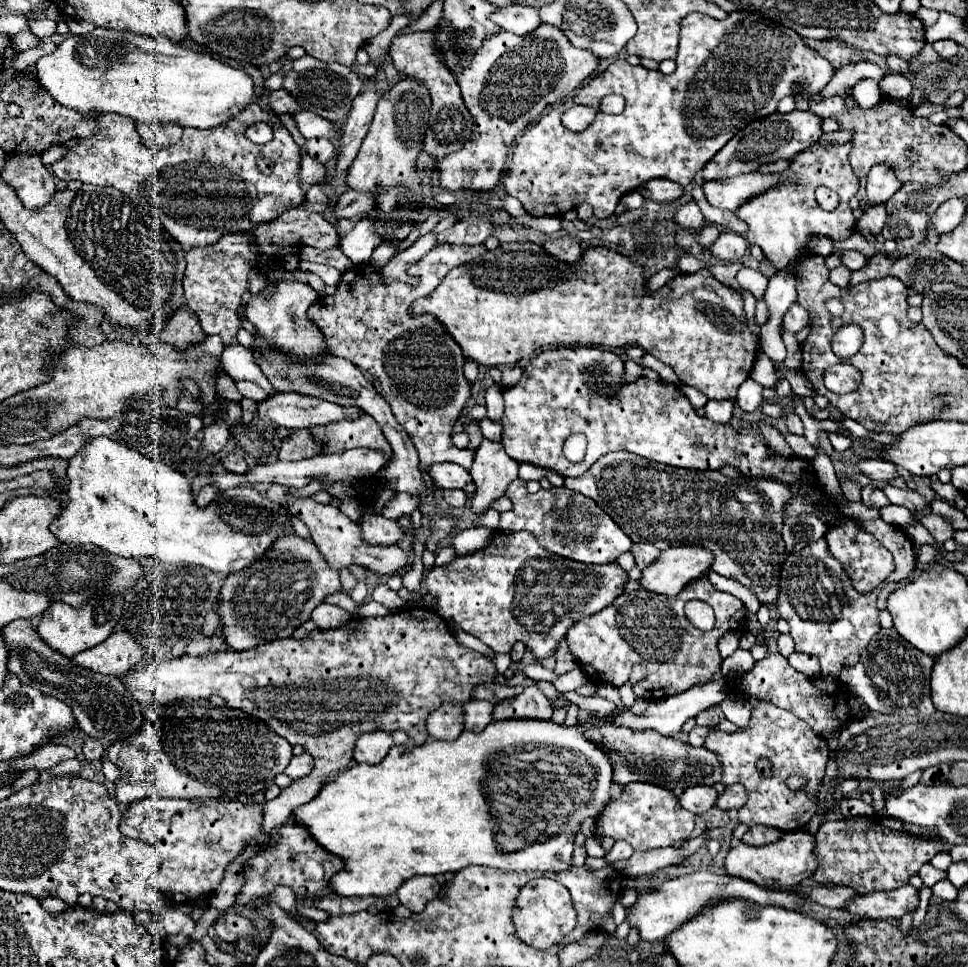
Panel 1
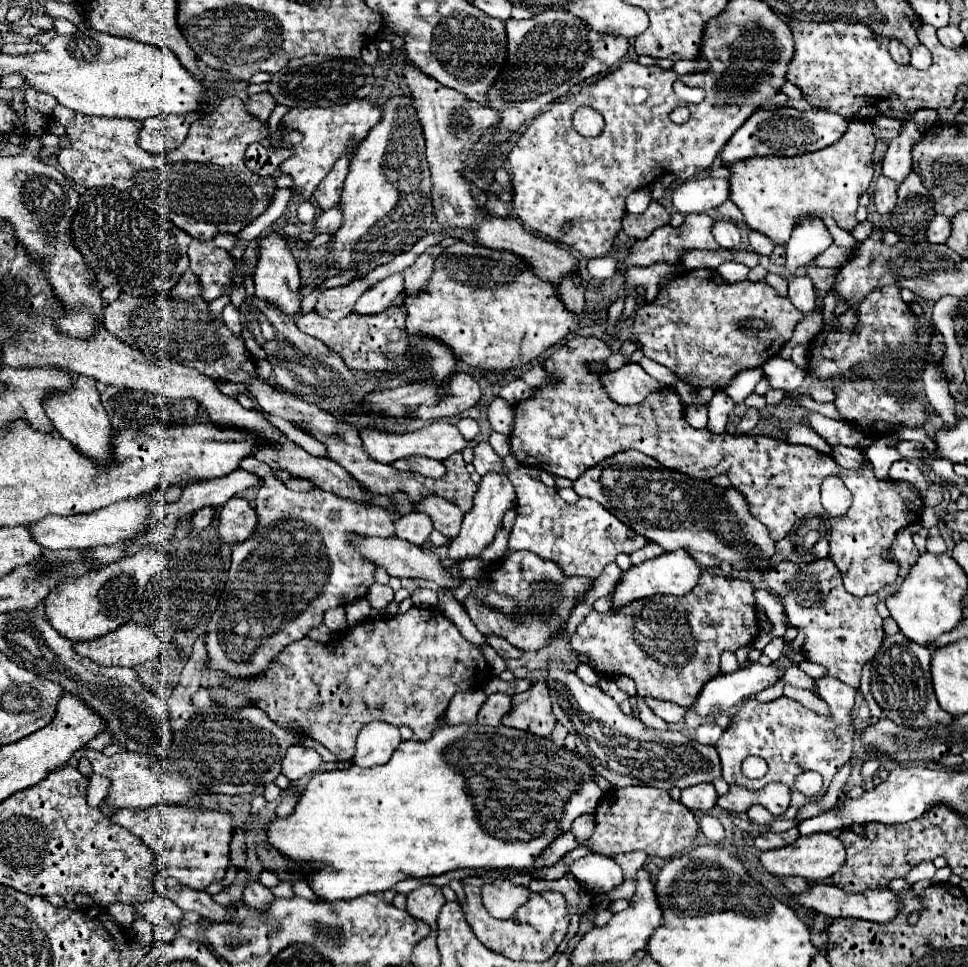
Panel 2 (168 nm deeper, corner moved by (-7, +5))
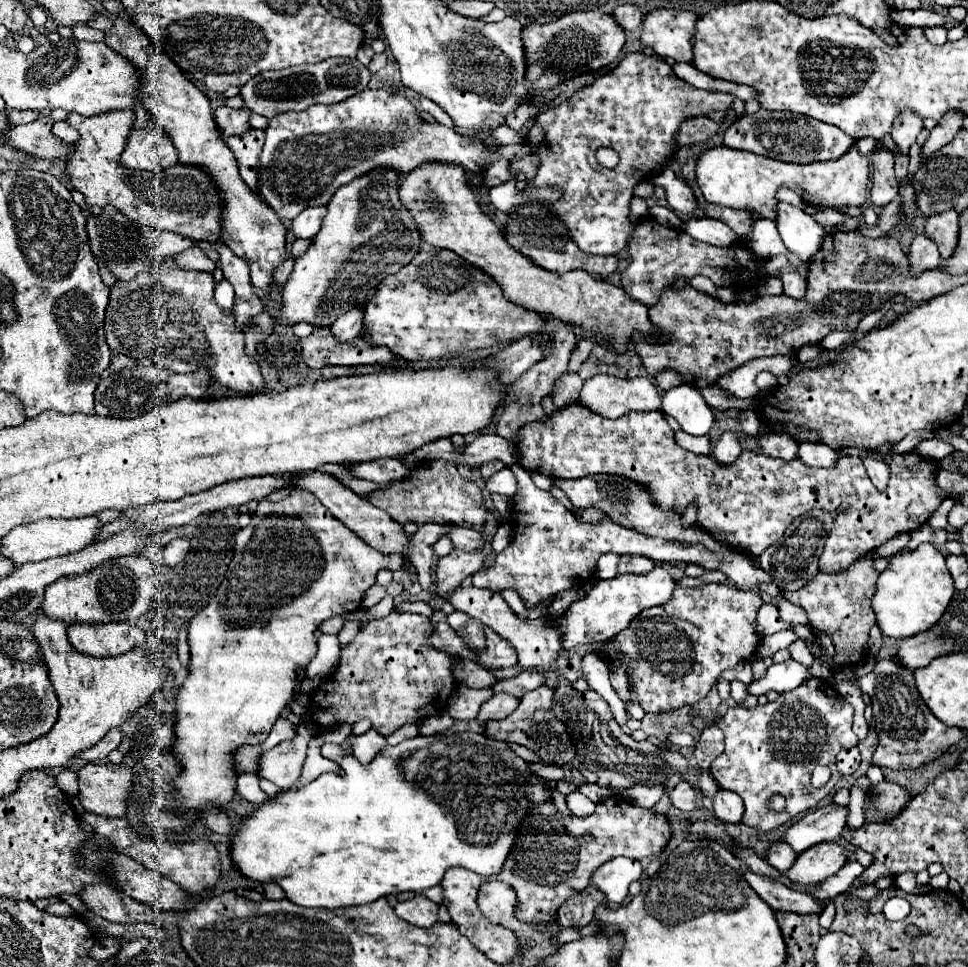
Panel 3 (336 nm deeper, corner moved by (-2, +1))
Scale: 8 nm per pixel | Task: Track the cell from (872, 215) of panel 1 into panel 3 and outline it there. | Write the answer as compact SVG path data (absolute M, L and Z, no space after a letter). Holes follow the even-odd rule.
M877 145L877 149L873 151L873 187L871 187L871 203L885 207L889 201L893 201L893 197L899 191L899 183L895 179L893 173L893 153L889 149L885 149L883 145Z

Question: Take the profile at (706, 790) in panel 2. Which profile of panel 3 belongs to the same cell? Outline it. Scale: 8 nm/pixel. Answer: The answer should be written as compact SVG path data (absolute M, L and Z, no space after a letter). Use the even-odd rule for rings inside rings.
M687 781L677 783L677 785L671 789L669 799L671 799L673 807L677 807L677 809L681 809L681 811L693 811L693 809L697 809L695 789L693 789Z

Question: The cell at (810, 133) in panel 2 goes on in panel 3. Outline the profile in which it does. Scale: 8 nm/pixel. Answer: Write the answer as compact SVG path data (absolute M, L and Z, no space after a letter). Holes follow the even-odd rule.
M761 109L755 115L739 117L731 127L727 127L723 135L725 135L723 139L725 147L743 149L757 155L767 155L777 161L801 163L801 165L839 159L855 143L847 133L841 133L841 129L827 125L823 121L817 121L813 117L805 117L789 111L765 111L765 109Z

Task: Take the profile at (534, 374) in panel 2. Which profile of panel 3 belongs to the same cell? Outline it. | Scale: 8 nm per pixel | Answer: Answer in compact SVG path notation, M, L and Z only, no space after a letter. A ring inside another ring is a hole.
M563 373L563 375L555 381L555 385L553 385L553 393L551 393L551 395L553 395L553 403L555 403L559 409L563 409L563 407L567 407L569 403L579 401L581 387L583 387L583 379L581 379L577 373L573 373L573 375Z

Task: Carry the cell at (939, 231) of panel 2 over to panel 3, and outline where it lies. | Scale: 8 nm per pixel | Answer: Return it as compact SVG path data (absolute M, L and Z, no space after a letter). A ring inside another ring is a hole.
M923 233L917 235L909 247L909 265L911 265L911 275L921 275L923 271L937 269L941 263L941 255L937 253L937 245L929 241Z

